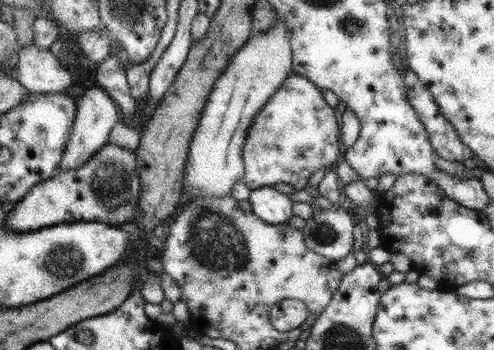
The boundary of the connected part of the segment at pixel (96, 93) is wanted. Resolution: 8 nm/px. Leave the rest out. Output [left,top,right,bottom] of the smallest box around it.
[59,87,118,169]

